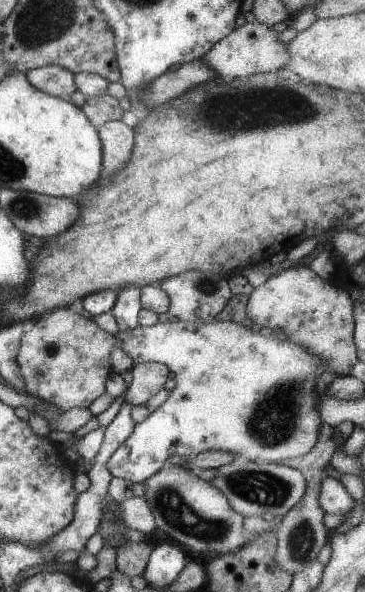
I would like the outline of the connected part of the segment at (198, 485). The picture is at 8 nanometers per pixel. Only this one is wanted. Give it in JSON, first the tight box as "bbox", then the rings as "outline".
{"bbox":[142,464,248,561],"outline":[[[168,464],[153,473],[142,484],[146,489],[143,497],[149,502],[156,526],[164,530],[175,543],[184,544],[194,557],[209,561],[217,555],[242,548],[248,541],[244,529],[245,516],[236,512],[224,493],[210,482],[198,477],[197,472],[180,465]]]}

